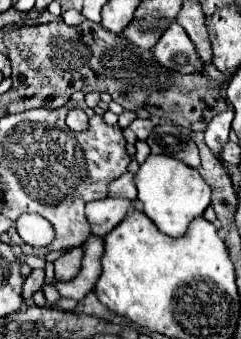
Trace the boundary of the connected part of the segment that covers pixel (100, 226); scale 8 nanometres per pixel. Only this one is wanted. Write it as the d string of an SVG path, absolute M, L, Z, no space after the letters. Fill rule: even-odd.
M103 198L89 202L85 208L85 216L91 224L95 236L109 234L117 224L121 224L129 210L139 208L139 200L121 200L121 198Z

